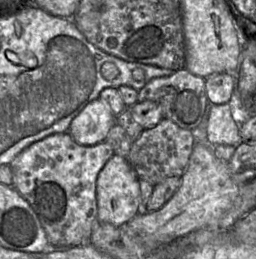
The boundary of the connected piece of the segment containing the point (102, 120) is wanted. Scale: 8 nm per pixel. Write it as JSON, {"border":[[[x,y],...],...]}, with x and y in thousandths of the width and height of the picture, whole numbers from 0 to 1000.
{"border":[[[379,378],[344,398],[277,467],[270,514],[313,560],[375,560],[414,541],[453,471],[418,394]]]}

